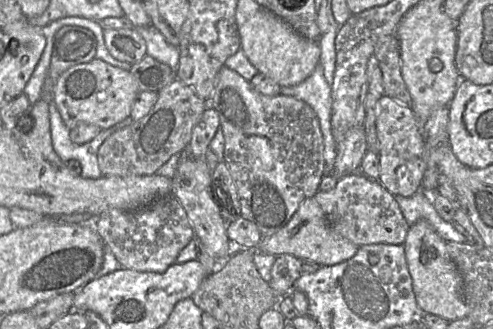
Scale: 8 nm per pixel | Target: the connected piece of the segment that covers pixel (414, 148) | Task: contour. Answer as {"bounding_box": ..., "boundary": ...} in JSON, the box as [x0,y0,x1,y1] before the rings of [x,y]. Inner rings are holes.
{"bounding_box":[376,94,426,196],"boundary":[[[383,94],[376,104],[376,131],[380,161],[379,182],[394,196],[411,196],[421,189],[426,168],[421,124],[410,106]]]}

